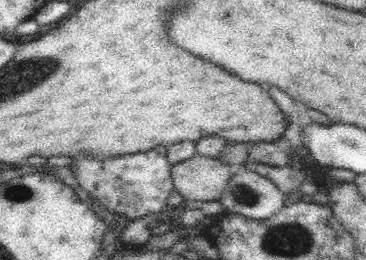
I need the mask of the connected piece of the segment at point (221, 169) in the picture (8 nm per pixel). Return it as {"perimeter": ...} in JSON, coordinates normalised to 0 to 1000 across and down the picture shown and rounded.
{"perimeter":[[[549,592],[530,596],[519,615],[467,631],[467,688],[478,731],[503,769],[544,777],[590,777],[612,742],[620,700],[645,646],[609,627],[601,608],[566,604]]]}

